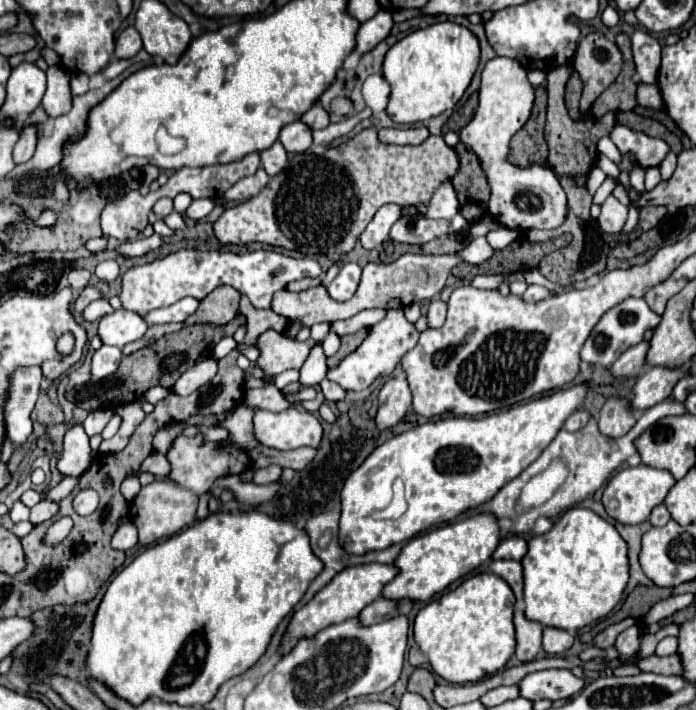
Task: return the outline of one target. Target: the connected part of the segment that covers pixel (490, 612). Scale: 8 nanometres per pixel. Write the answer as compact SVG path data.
M478 573L456 589L422 607L414 621L414 639L432 669L450 683L474 683L498 673L514 655L514 593L494 573Z

